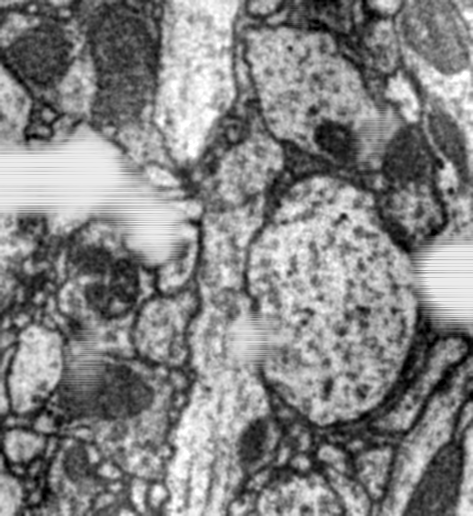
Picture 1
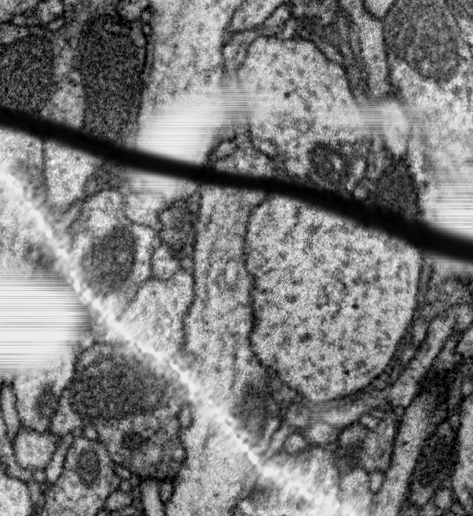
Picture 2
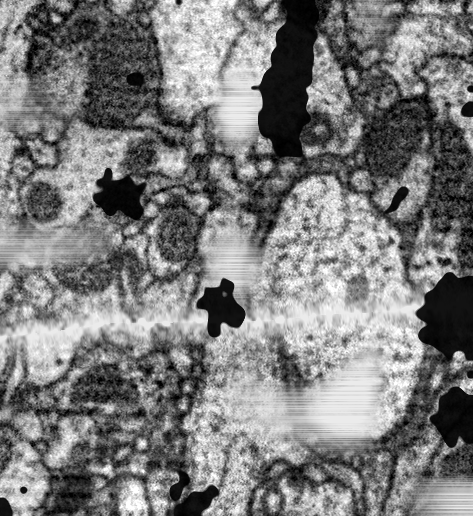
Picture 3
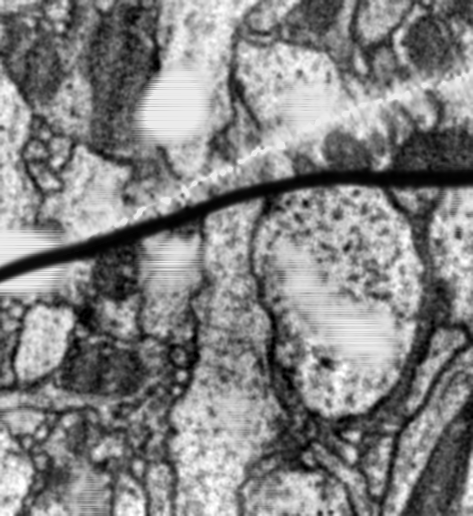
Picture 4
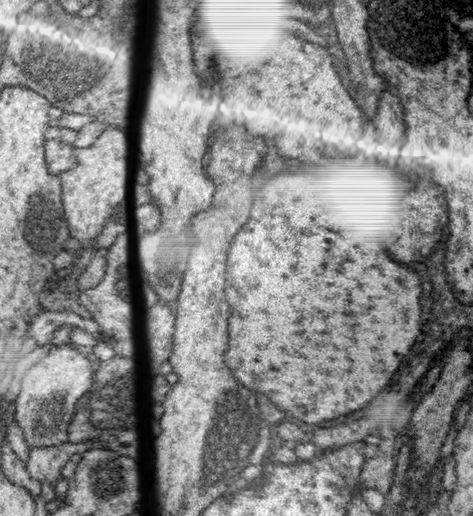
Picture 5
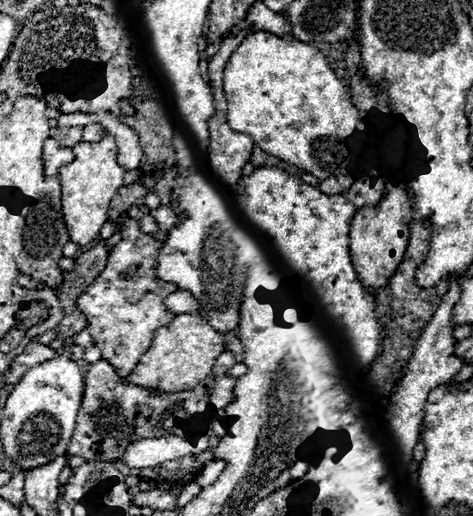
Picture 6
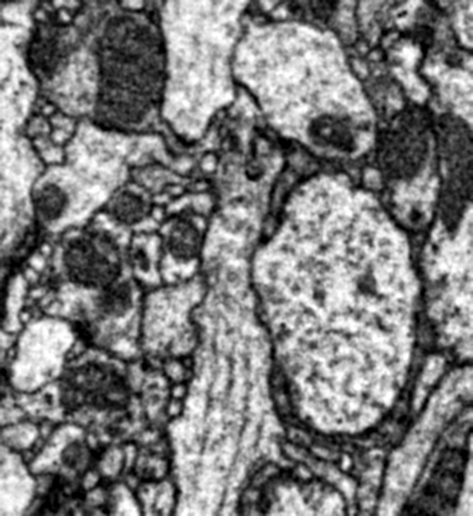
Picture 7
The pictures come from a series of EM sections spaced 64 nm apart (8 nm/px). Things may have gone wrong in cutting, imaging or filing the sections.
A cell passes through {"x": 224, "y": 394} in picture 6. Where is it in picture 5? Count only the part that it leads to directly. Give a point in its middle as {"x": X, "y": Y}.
{"x": 160, "y": 390}

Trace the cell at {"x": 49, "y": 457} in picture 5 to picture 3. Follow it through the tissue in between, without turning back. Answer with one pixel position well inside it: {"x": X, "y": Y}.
{"x": 28, "y": 424}

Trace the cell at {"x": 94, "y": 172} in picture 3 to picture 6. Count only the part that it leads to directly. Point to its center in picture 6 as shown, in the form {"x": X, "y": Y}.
{"x": 93, "y": 178}

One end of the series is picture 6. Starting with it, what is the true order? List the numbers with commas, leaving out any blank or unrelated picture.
6, 5, 2, 1, 4, 7, 3

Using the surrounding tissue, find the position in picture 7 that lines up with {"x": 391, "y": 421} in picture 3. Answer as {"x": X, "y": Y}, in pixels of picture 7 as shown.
{"x": 381, "y": 422}

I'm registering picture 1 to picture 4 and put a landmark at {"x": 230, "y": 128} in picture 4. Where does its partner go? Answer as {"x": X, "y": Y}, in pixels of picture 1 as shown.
{"x": 233, "y": 108}

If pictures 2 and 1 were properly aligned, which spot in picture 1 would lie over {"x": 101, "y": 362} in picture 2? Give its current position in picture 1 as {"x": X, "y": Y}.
{"x": 91, "y": 369}

